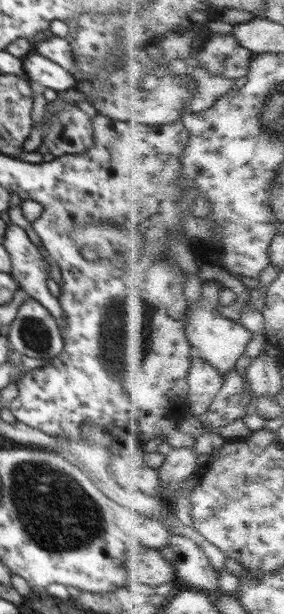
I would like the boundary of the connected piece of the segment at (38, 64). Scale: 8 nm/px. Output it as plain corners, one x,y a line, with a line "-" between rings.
31,52
22,59
23,68
30,80
35,80
55,91
78,87
77,80
59,64
45,58
42,54

